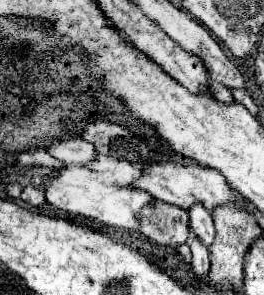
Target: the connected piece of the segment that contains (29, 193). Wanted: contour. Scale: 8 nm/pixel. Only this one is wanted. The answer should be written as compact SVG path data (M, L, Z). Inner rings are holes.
M29 183L29 185L23 189L21 199L23 199L25 203L29 203L31 207L41 207L41 205L45 205L47 199L43 187L45 187L45 183L41 183L39 187L33 187L33 183Z

